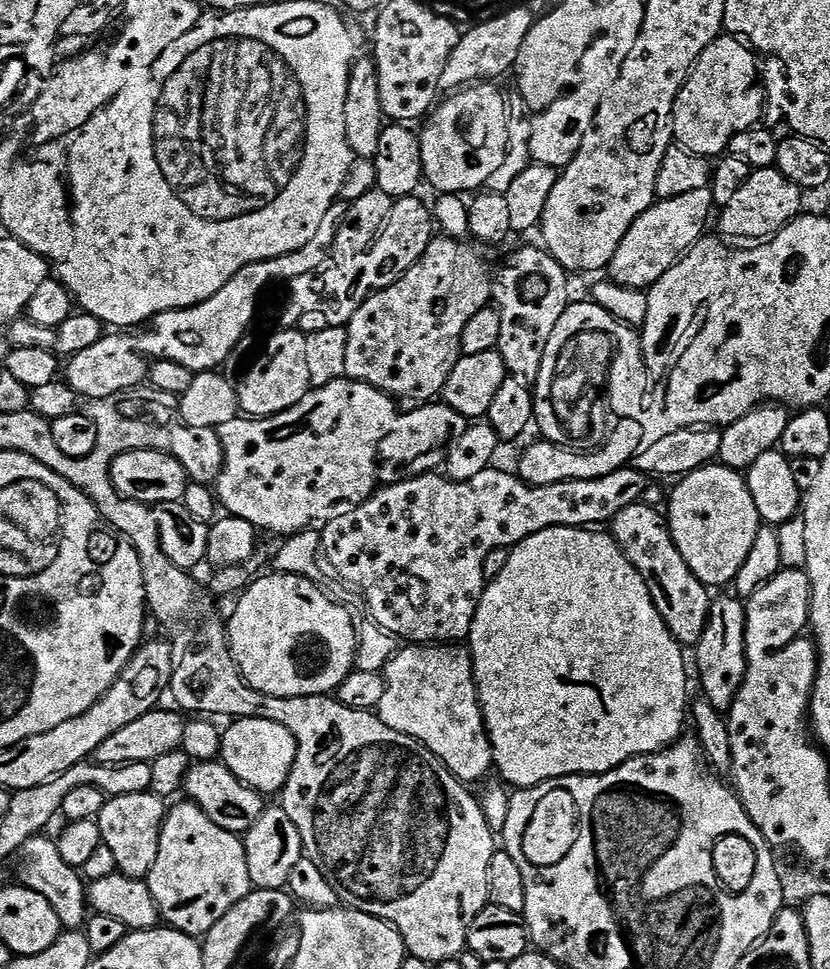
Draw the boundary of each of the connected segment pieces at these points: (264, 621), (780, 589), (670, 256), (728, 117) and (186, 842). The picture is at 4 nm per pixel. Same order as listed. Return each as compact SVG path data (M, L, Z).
M290 572L264 576L243 589L240 601L227 621L228 644L232 647L235 667L240 667L244 680L261 696L294 698L295 696L326 696L335 693L356 668L358 628L352 616L340 604L335 604L319 587L317 581Z
M781 569L774 579L760 587L754 595L747 597L744 610L744 648L749 657L758 656L761 652L777 652L779 648L784 648L797 639L801 635L800 628L809 627L808 611L811 601L811 588L805 569Z
M708 188L694 190L694 194L682 194L682 198L669 200L657 199L652 207L640 214L630 230L626 230L626 238L622 238L622 246L614 254L606 269L607 275L615 284L627 288L652 287L680 260L681 256L705 235L704 223L708 220L708 211L712 208L712 196Z
M721 35L701 56L702 62L696 62L692 68L694 78L688 78L692 102L696 102L698 110L670 110L672 113L672 135L675 143L687 152L699 156L715 158L719 152L728 152L728 144L737 134L747 128L755 128L761 123L760 115L764 112L764 92L756 81L757 53L743 39L731 35Z
M183 802L167 809L164 825L160 827L160 845L158 846L158 858L152 867L152 873L146 878L150 894L154 894L154 902L160 911L163 923L170 928L177 928L179 932L185 932L188 936L203 938L242 898L246 898L253 891L250 878L250 866L246 864L246 850L243 839L237 833L230 830L222 830L205 814L197 804Z

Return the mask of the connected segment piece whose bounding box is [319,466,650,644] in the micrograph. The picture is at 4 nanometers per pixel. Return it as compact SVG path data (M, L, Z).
M499 466L482 470L469 480L449 480L447 475L436 470L428 470L423 476L410 477L408 480L398 481L395 484L385 484L362 506L350 510L350 514L342 514L342 518L334 518L330 523L323 525L319 533L322 556L328 559L328 564L348 584L360 588L364 600L368 603L367 615L375 620L381 628L391 632L393 636L408 644L454 644L469 639L472 623L480 605L480 595L484 593L486 581L484 578L484 563L486 554L495 548L513 549L526 538L538 534L547 528L587 528L589 526L604 526L616 517L619 512L626 510L626 506L637 503L650 485L645 473L636 471L635 467L619 468L614 474L606 474L602 478L593 480L567 480L553 484L527 484L519 475L503 472Z

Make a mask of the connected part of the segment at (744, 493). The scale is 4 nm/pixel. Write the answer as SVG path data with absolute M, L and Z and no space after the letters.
M709 462L677 484L680 485L670 492L666 504L666 523L682 558L686 558L690 570L709 589L720 590L716 588L731 585L762 527L747 479L737 469Z

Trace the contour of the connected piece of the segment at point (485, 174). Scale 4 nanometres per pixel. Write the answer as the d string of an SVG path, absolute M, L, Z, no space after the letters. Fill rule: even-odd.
M481 82L475 86L469 86L454 94L454 102L445 99L427 117L428 125L425 126L424 132L419 133L422 162L424 163L424 180L432 183L437 188L437 193L475 193L477 190L483 189L490 174L498 166L502 166L508 150L510 108L504 105L504 96L496 87L497 85L492 82Z

